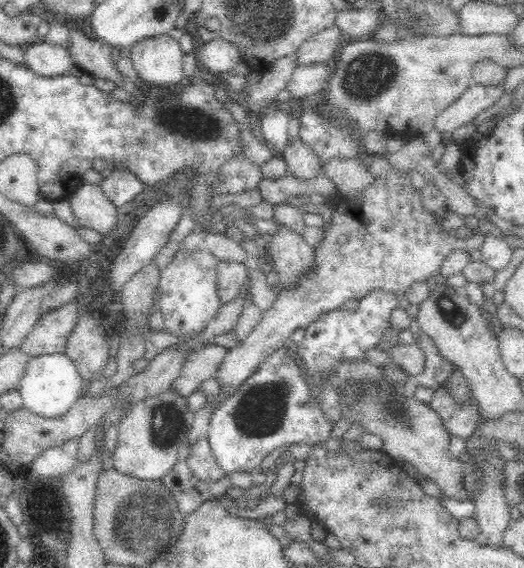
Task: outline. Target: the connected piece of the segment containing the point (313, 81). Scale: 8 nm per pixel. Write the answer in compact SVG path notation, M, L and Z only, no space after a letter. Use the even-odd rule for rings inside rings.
M320 63L312 67L297 67L284 87L290 93L290 103L296 103L298 99L310 99L310 97L315 99L326 86L328 75L330 75L329 63Z

